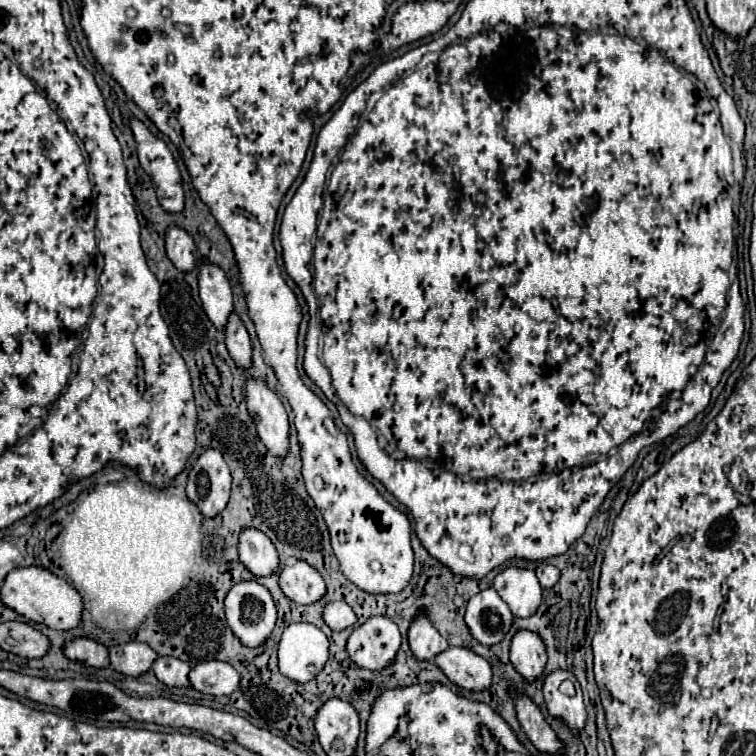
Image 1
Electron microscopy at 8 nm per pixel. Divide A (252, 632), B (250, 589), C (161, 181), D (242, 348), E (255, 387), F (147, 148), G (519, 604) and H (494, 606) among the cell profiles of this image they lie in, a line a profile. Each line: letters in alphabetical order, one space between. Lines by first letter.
A B
C F
D
E
G
H

